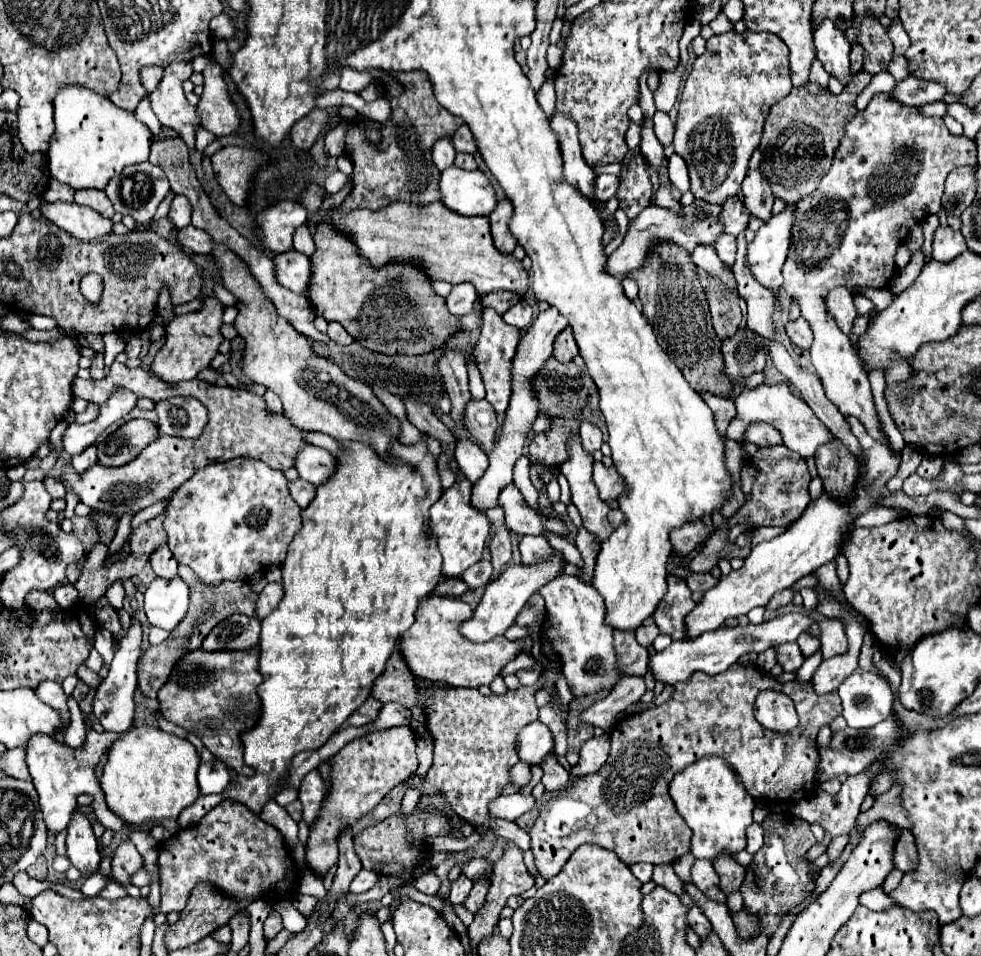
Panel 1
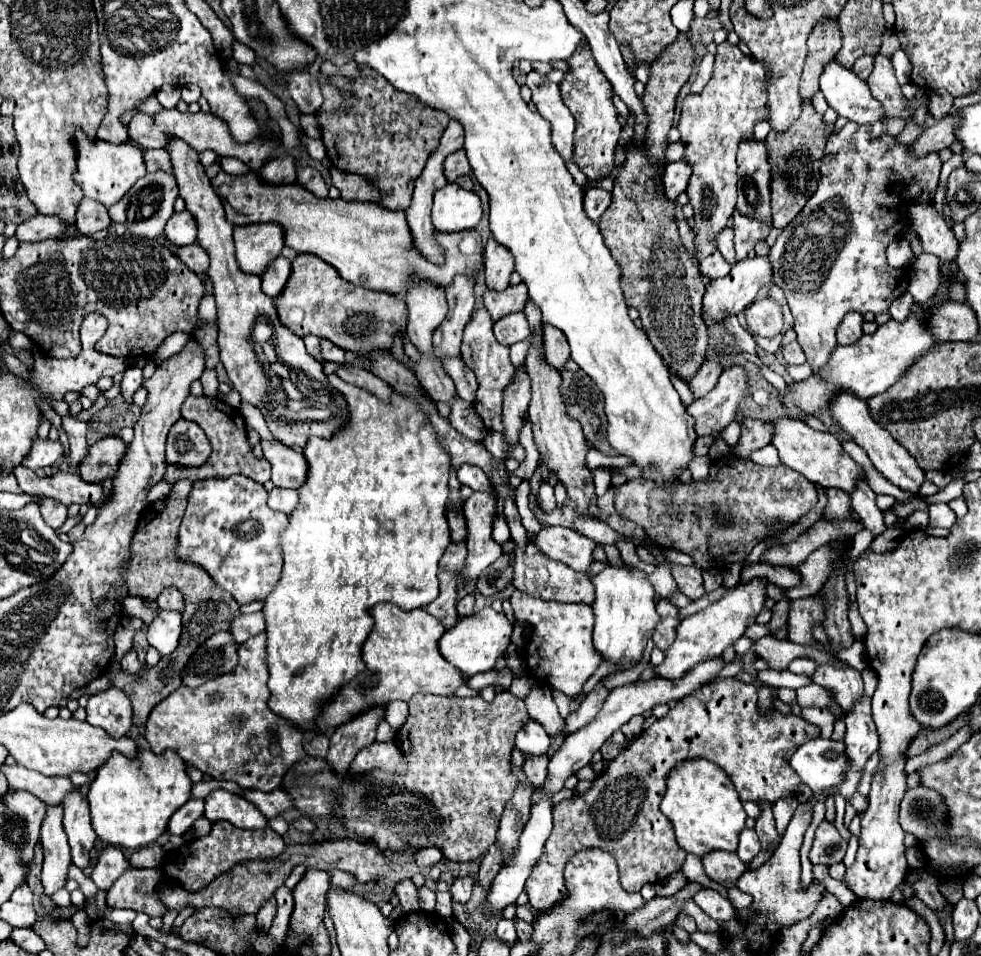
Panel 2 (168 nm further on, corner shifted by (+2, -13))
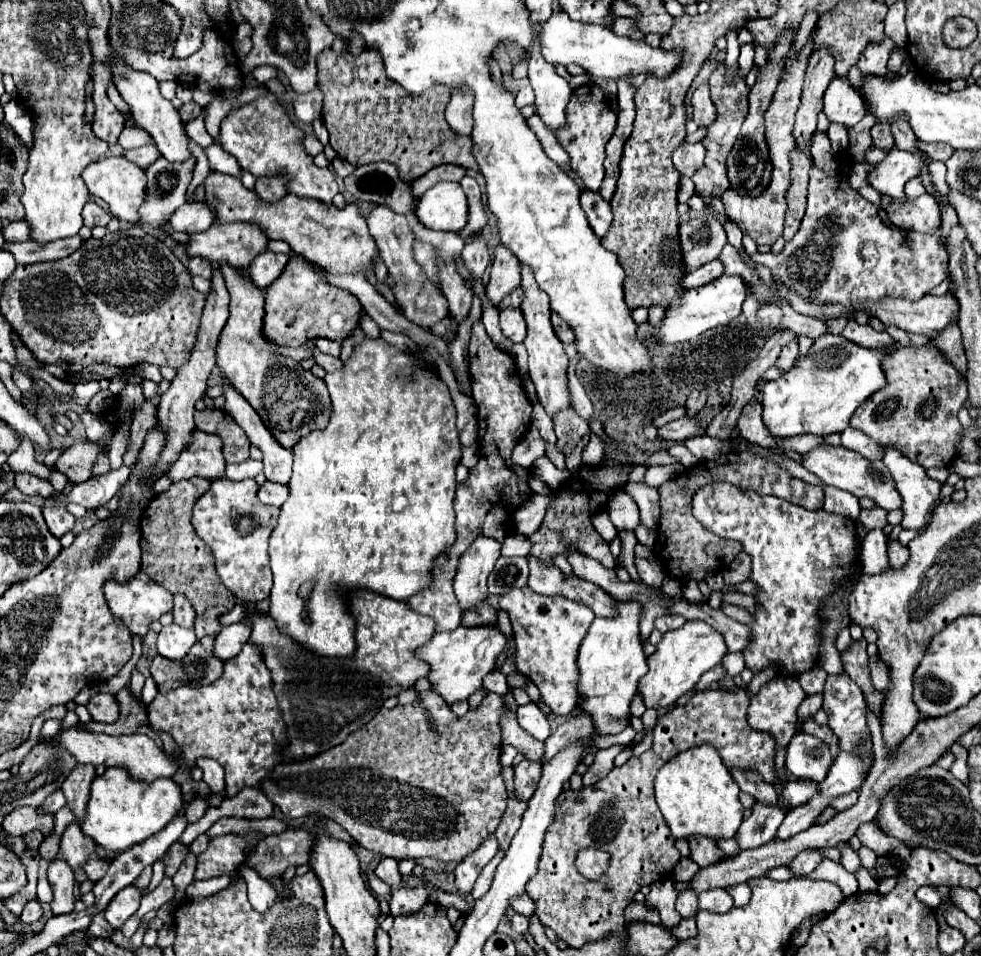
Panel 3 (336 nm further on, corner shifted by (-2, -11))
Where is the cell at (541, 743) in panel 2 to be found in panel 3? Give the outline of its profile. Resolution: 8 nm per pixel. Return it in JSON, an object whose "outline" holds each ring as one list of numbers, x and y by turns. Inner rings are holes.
{"outline":[[533,702,525,704,525,706,519,706,517,708,517,722,523,730,527,730,533,738,537,740,545,740,551,730,549,730,549,722,547,722,547,716,541,712,541,708]]}

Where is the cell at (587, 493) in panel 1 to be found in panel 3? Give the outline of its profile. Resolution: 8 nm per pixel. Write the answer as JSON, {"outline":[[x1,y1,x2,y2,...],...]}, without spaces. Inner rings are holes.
{"outline":[[521,264,521,288,525,290,525,298,521,304,521,310,525,314,527,320,527,338,523,340,527,352,529,352,529,376,537,388,537,396,543,404,543,408,547,410,549,416,555,416,557,412,571,408,571,400,569,400,569,388,567,388,567,356,563,350,561,340,557,338,557,334,553,332,553,324,549,320,551,316,551,308,549,308,549,296,537,286,537,282,533,280,533,270,525,264]]}

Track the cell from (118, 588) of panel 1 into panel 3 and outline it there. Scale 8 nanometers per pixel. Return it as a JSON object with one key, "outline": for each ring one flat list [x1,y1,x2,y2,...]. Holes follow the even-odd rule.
{"outline":[[195,430,179,460,171,466,169,476,173,482,189,478,205,478,209,482,225,478,225,458,221,452,221,438]]}

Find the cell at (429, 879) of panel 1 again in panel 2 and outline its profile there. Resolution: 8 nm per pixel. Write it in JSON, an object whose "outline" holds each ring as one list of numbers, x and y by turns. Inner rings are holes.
{"outline":[[401,880,395,886,395,894,401,900,401,906,405,912,417,912,419,906,419,888,413,884,413,880]]}

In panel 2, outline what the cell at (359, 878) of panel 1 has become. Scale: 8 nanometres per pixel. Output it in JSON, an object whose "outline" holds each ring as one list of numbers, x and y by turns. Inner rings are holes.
{"outline":[[333,870,331,872,331,884,335,888,343,888,343,890,353,890,357,886,357,880,353,878,353,874,345,874,341,870]]}

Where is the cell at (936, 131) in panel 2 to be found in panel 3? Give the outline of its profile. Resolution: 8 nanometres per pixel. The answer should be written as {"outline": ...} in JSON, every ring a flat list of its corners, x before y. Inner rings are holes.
{"outline":[[893,148,883,162,867,172,867,184,891,198,903,198,905,182,919,174,921,164,923,158,919,158,917,154]]}

